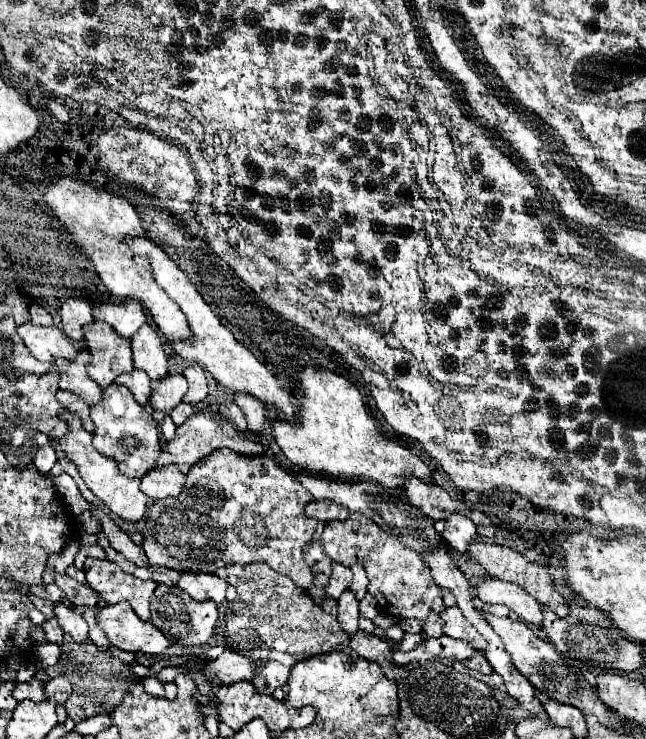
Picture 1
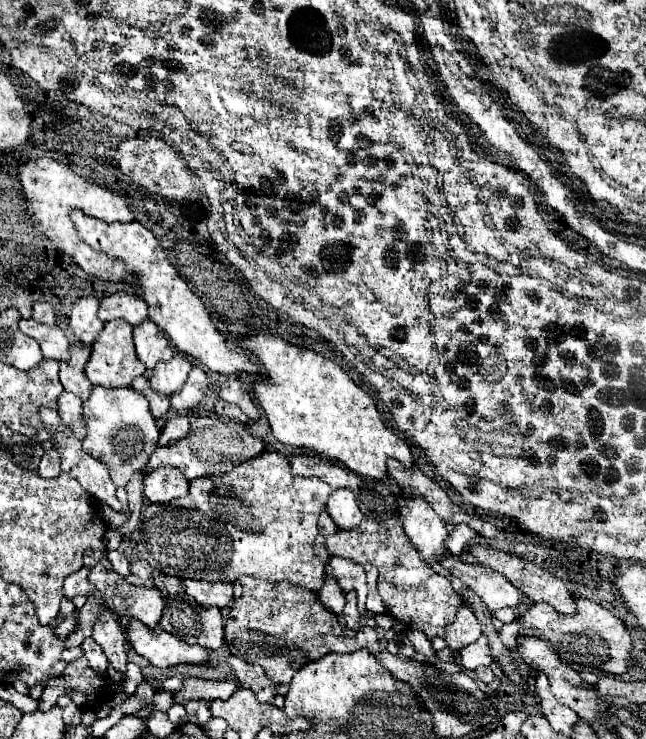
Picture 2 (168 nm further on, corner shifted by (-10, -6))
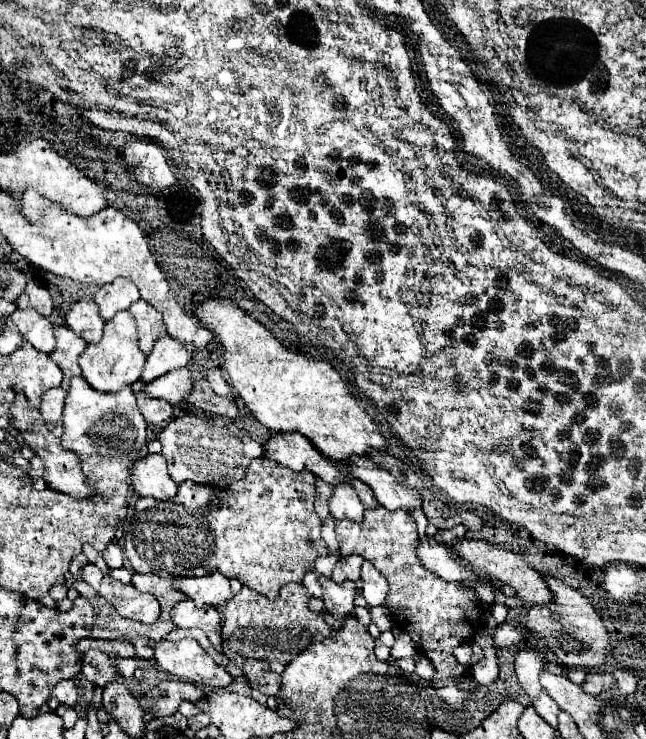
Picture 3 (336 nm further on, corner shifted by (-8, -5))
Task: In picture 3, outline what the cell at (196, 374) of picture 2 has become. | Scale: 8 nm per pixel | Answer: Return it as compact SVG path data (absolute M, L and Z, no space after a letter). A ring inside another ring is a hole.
M186 367L170 371L168 375L162 375L160 379L154 379L152 383L142 383L142 391L148 397L164 399L168 403L180 403L184 399L184 393L192 391L192 375Z

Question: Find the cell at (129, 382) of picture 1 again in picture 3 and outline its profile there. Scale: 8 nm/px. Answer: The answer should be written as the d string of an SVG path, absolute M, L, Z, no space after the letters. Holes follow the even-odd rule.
M134 383L134 393L136 393L136 399L138 399L138 409L142 413L142 417L148 421L148 423L154 423L154 425L160 425L160 423L166 423L172 419L174 415L174 405L170 405L168 401L162 401L162 399L152 399L152 397L146 397L142 391L140 391L142 383Z

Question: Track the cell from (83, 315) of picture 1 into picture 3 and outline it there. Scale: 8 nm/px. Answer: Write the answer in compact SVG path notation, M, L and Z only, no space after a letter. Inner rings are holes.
M82 299L74 303L66 313L66 325L86 343L96 343L102 337L104 319L100 317L98 307L92 299Z

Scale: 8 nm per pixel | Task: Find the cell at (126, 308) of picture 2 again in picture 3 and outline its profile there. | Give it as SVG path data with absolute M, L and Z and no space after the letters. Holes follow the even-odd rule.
M122 277L100 287L94 295L94 301L100 307L100 315L106 321L112 319L118 311L126 311L138 299L140 299L138 287L132 281L122 279Z

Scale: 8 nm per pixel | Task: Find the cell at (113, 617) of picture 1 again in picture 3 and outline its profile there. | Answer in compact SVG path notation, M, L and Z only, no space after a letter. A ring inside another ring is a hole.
M194 639L158 641L152 643L152 647L156 651L158 665L172 675L220 689L226 689L232 683L232 675L228 675L226 667L214 663L214 659Z

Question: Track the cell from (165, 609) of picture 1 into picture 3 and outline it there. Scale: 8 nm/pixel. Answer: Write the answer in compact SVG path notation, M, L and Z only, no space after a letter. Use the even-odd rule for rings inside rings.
M186 599L174 607L172 621L176 627L182 629L190 629L190 627L202 629L210 639L210 643L216 647L216 651L220 651L222 625L220 625L220 615L214 607L196 607L192 599Z

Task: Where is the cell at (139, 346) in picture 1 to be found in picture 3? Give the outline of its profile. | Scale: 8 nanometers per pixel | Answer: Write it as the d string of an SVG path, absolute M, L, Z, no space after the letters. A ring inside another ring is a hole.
M136 301L130 307L130 313L134 315L138 323L138 339L140 339L140 349L148 355L152 351L152 345L158 337L166 335L166 325L162 321L162 315L148 305L146 301Z

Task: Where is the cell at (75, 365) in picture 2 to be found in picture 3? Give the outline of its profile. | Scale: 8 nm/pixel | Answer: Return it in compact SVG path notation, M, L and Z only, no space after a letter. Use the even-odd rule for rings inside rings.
M54 325L54 337L56 337L56 347L50 353L50 357L58 363L58 367L64 373L62 389L68 389L70 379L82 375L78 367L78 357L84 353L86 343L76 333L72 333L66 325Z

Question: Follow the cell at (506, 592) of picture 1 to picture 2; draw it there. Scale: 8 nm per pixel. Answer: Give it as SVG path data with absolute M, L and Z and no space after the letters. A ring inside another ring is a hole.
M450 556L442 560L442 566L456 578L460 578L470 590L474 590L490 608L490 612L496 612L498 608L520 608L524 602L524 594L518 592L504 576L498 572L486 568L486 566L474 566L464 564L458 556Z

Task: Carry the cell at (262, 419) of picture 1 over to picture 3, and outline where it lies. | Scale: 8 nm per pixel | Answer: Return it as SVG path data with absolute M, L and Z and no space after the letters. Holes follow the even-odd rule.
M218 367L208 369L208 371L206 371L206 379L208 379L208 383L210 383L210 387L212 387L212 391L214 391L216 395L222 395L222 397L230 397L230 399L232 399L232 389L230 389L230 385L222 379Z

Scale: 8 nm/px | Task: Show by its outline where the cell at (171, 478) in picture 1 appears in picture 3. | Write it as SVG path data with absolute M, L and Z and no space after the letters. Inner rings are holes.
M146 455L132 465L130 471L132 487L140 497L154 497L154 499L170 499L176 495L178 485L170 479L166 471L166 459L158 455Z

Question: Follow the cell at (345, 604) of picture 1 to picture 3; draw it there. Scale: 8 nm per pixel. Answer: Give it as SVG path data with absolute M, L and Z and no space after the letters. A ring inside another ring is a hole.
M320 577L320 585L324 587L324 609L334 615L336 619L344 619L348 613L354 609L354 595L356 595L356 585L352 581L344 583L334 583L332 579Z

